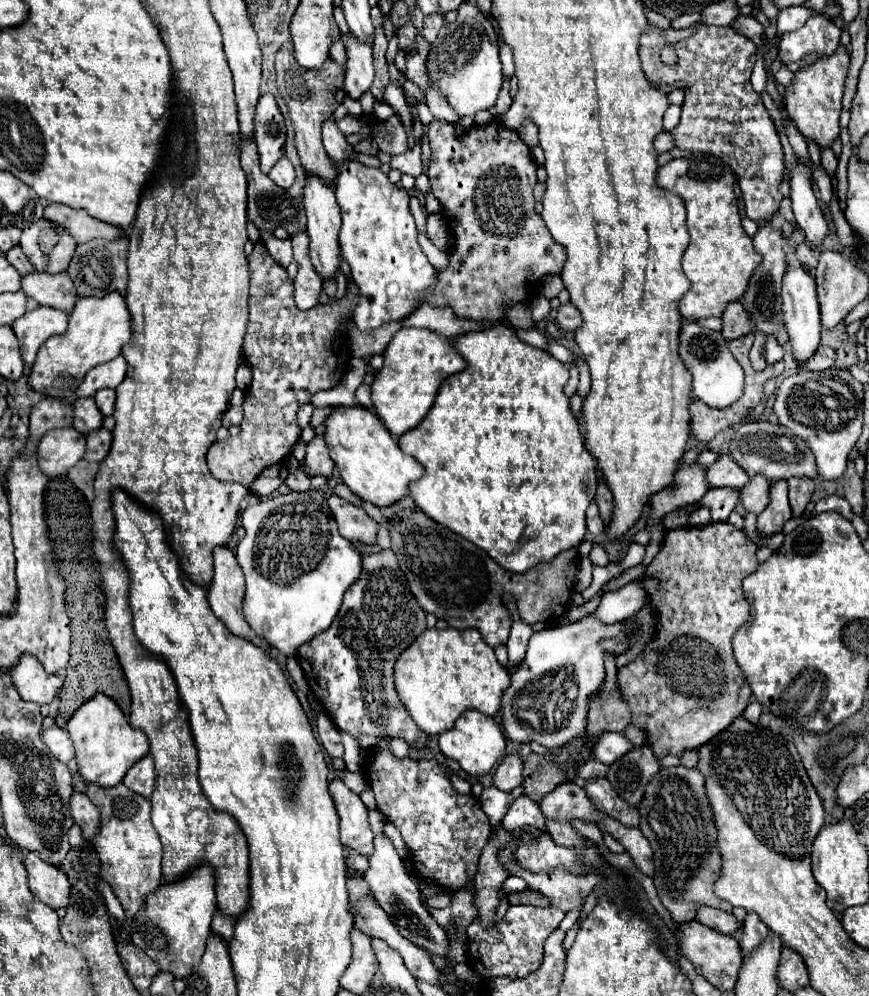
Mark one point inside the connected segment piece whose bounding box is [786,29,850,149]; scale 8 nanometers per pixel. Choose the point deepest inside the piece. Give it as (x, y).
(814, 101)

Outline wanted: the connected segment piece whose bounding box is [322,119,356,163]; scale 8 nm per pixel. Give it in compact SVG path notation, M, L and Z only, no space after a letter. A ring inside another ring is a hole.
M328 119L322 125L322 135L324 135L326 153L330 155L332 161L342 161L344 163L344 161L352 161L356 157L356 151L352 149L352 145L348 145L346 137L340 133L334 119Z

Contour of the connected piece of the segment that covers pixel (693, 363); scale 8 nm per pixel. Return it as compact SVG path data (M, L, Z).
M686 321L680 335L680 357L694 379L694 397L704 401L708 407L726 409L734 401L738 401L744 393L744 375L740 363L726 349L726 339L722 333L700 327L698 323Z

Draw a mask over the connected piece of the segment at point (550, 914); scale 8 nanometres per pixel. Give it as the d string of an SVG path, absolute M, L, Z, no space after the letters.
M510 905L506 915L492 929L484 929L484 925L480 925L480 921L474 919L472 925L468 925L466 929L466 935L468 935L466 963L484 979L526 977L540 967L542 953L544 953L544 939L560 925L564 917L566 913L552 905L550 907Z

